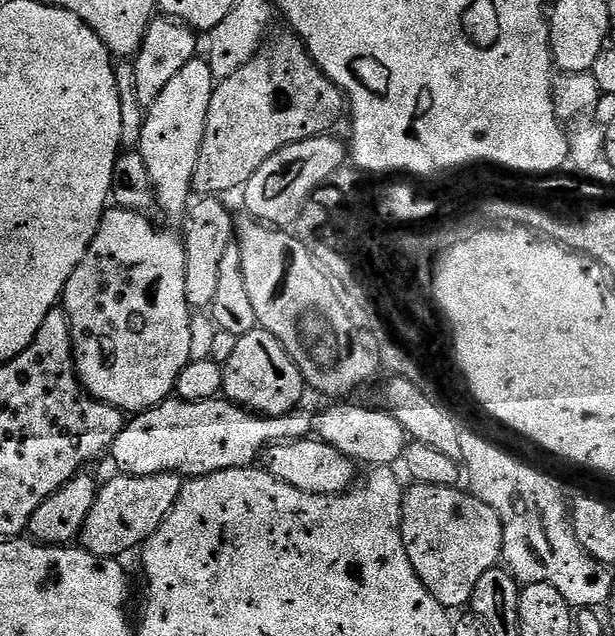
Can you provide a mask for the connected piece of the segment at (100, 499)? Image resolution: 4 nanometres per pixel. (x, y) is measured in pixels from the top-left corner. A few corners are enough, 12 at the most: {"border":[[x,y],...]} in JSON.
{"border":[[178,473],[117,474],[79,537],[96,556],[140,549],[171,514]]}

